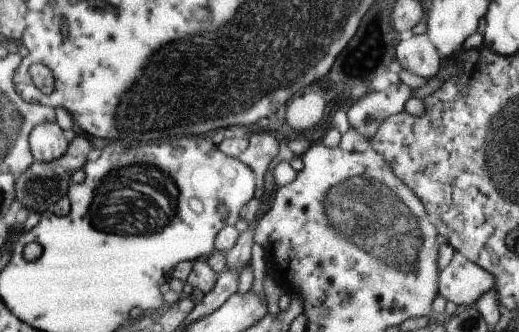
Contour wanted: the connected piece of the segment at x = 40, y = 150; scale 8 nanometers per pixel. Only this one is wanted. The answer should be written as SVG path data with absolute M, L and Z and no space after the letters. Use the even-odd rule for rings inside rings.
M42 123L32 129L28 137L34 161L54 162L68 150L68 142L57 123Z

